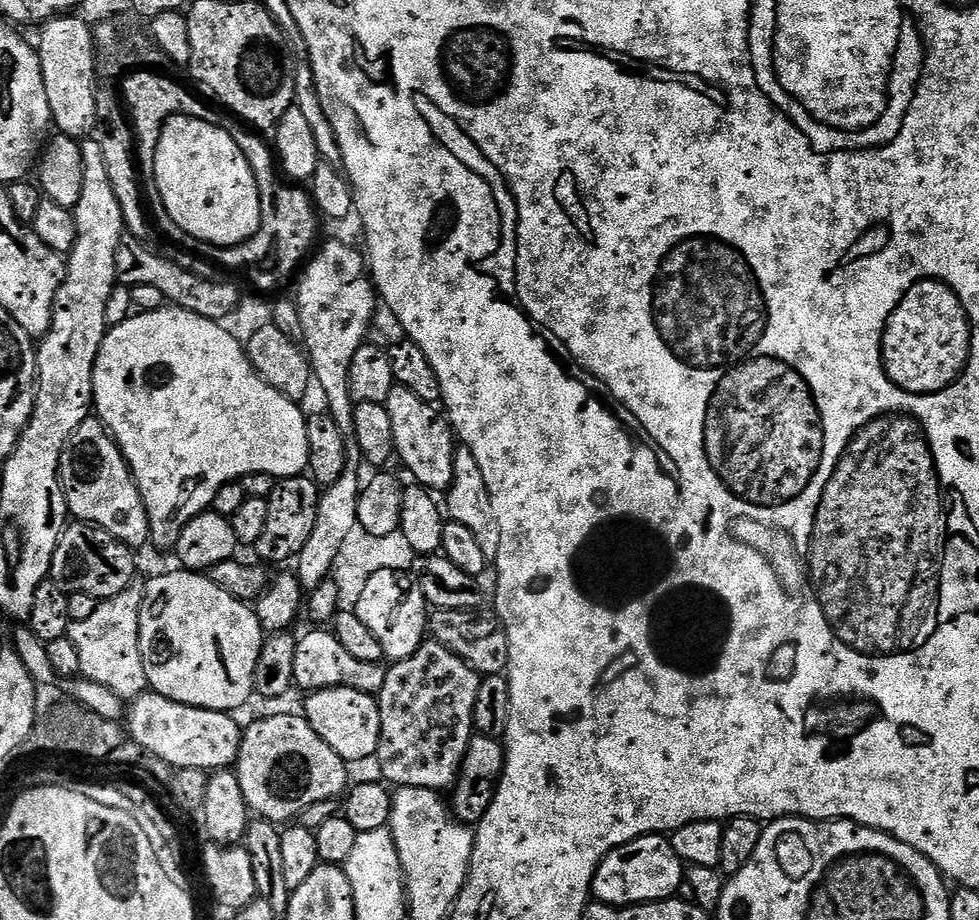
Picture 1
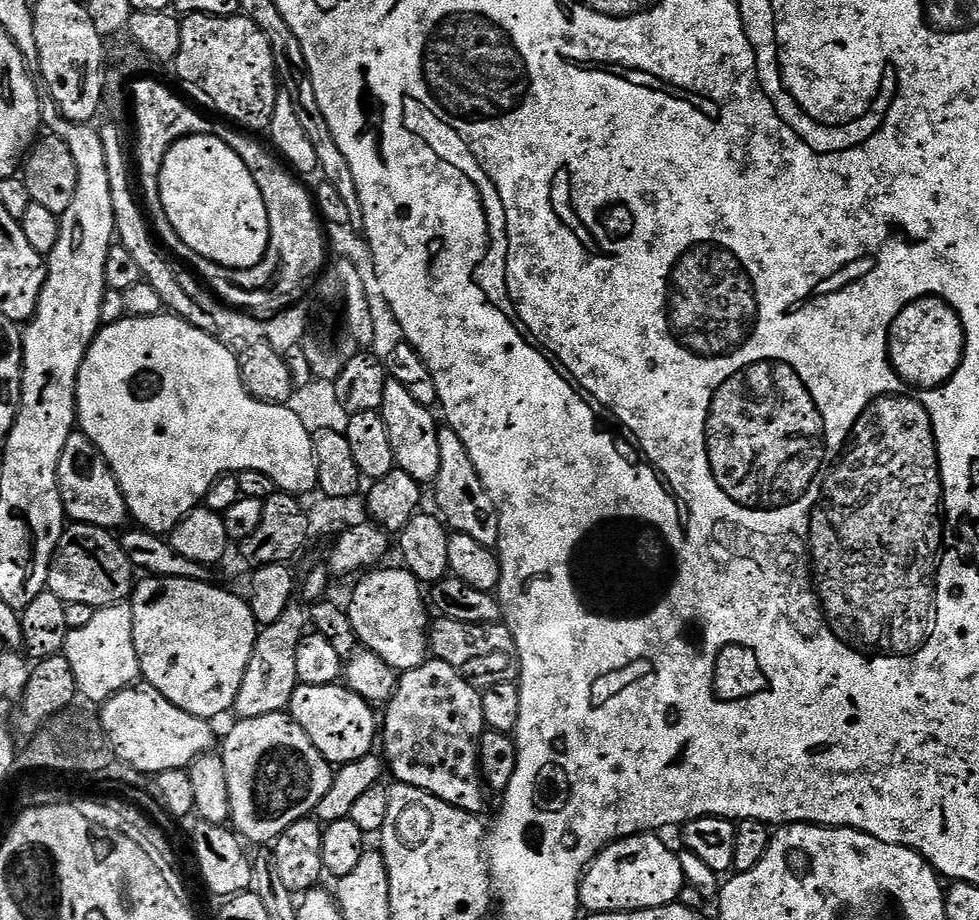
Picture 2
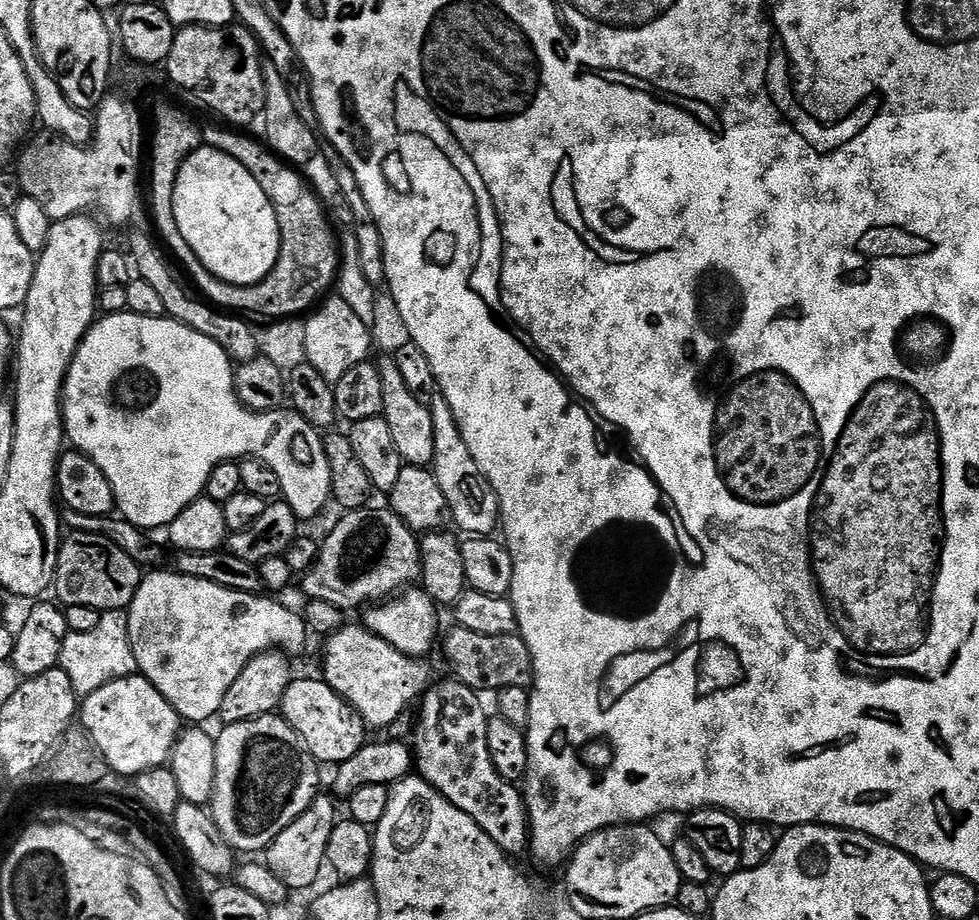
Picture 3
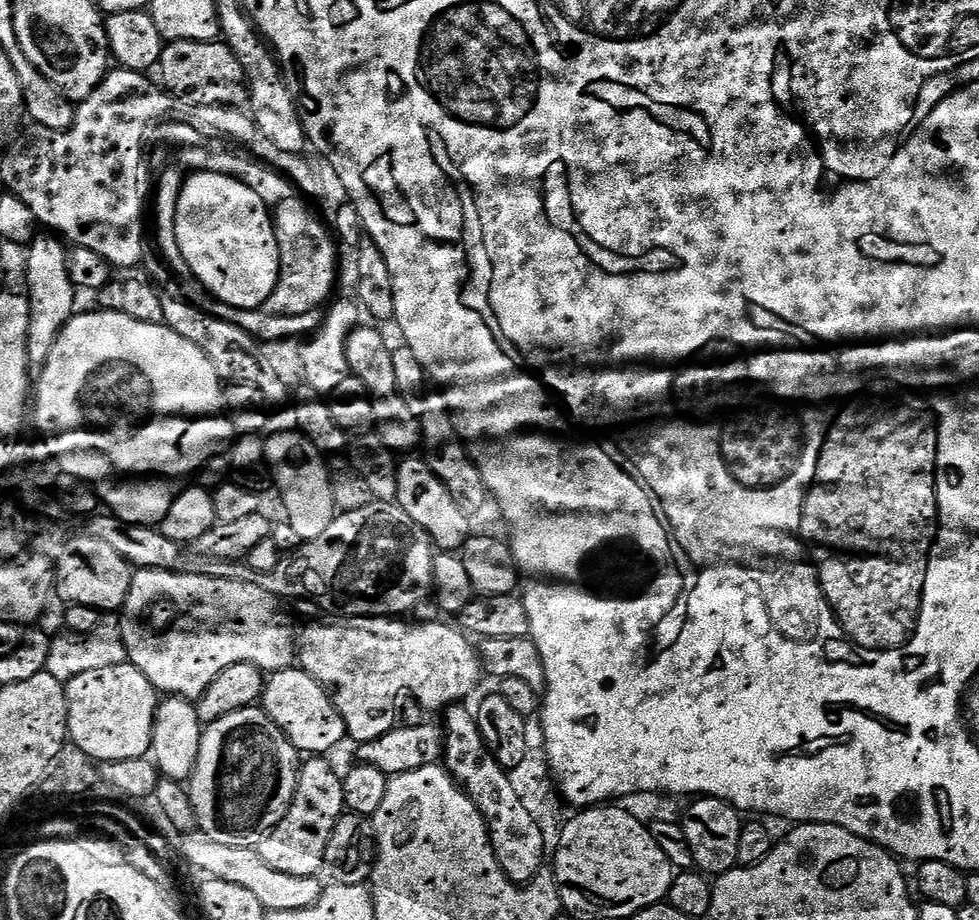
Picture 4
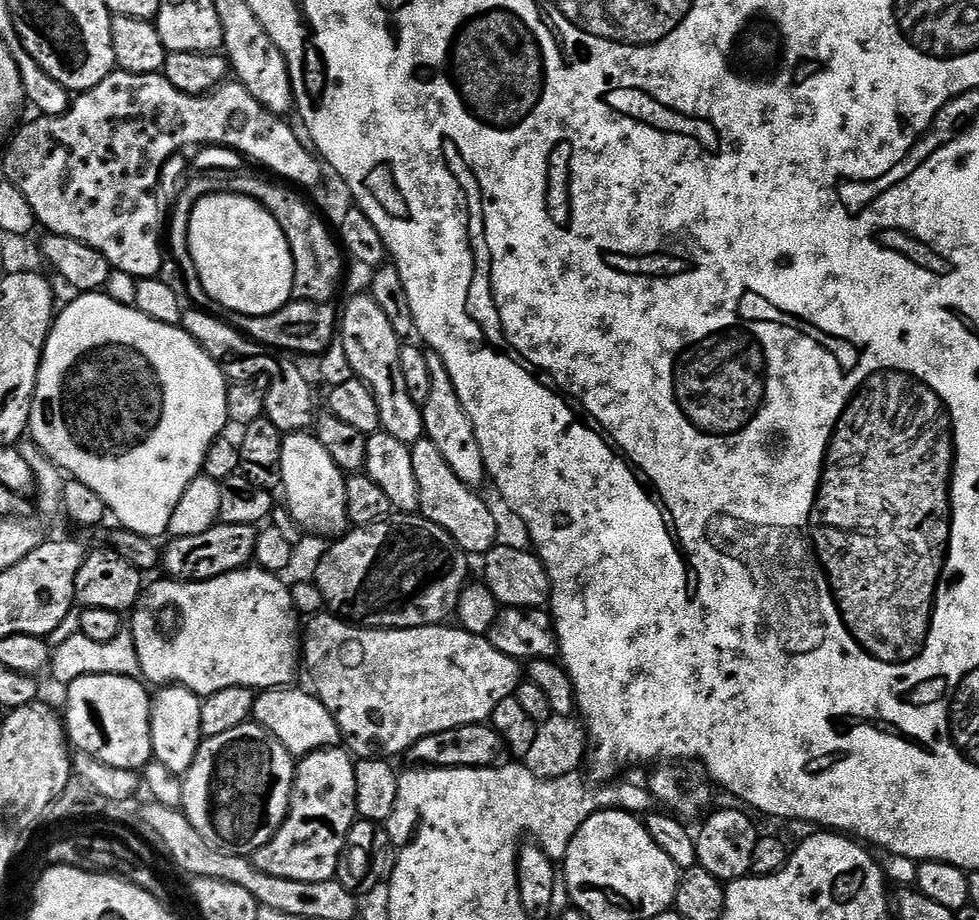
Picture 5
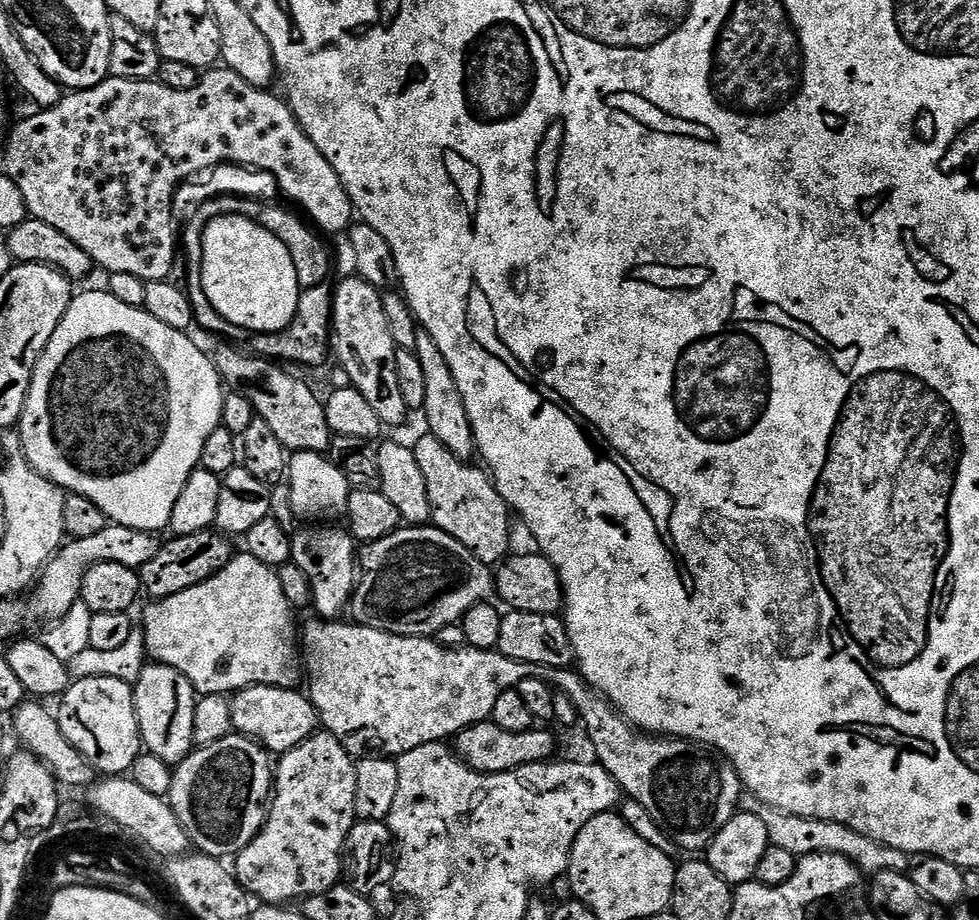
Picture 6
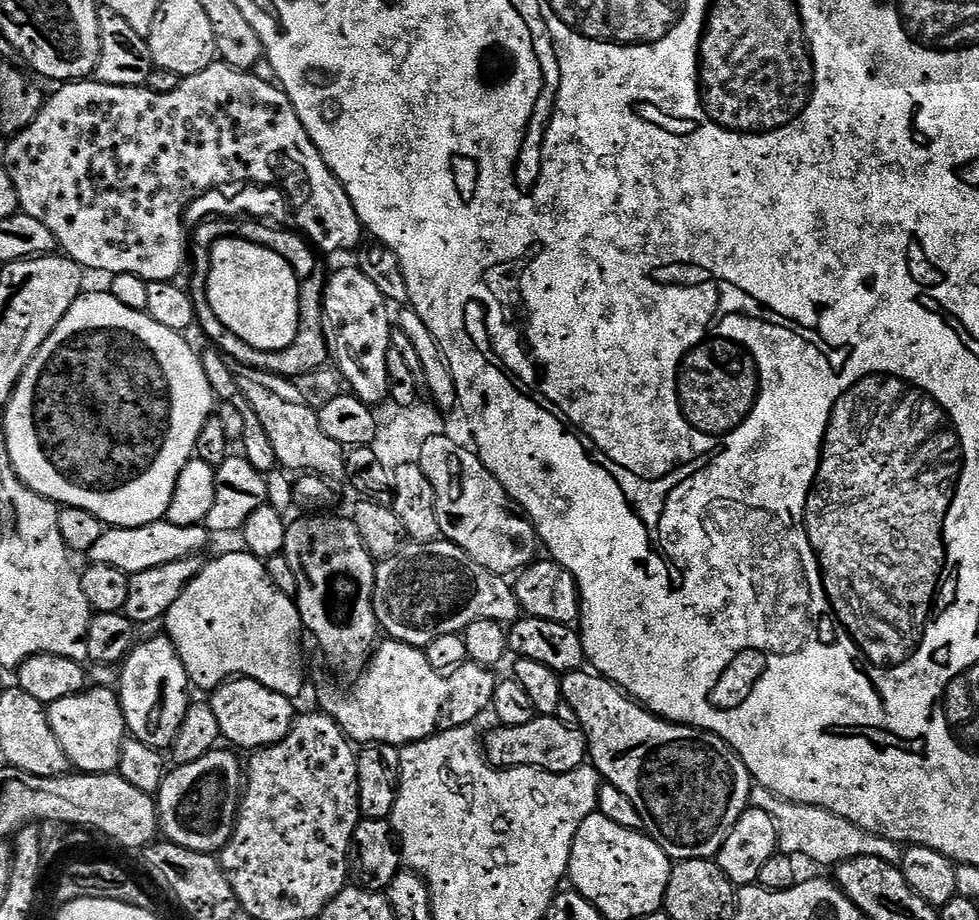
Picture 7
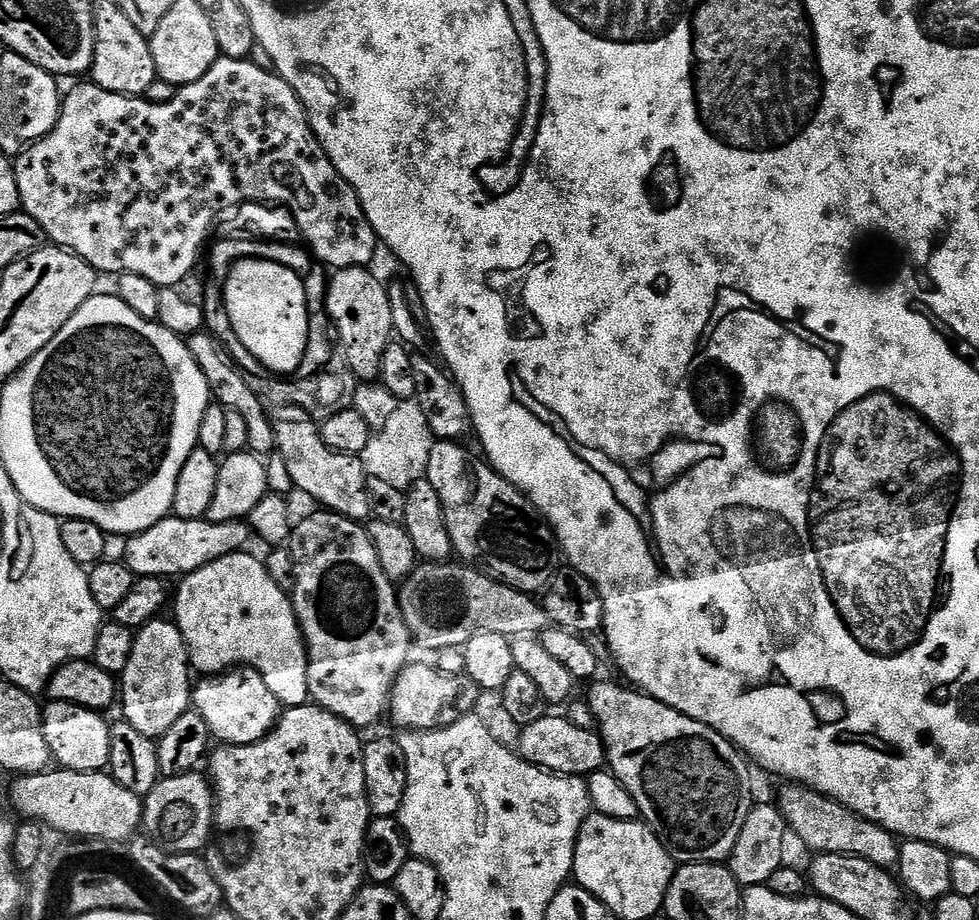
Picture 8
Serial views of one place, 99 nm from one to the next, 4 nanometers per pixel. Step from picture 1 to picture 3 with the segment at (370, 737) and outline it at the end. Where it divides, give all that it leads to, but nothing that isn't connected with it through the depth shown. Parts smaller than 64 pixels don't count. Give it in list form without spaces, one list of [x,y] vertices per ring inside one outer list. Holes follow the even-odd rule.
[[[293,679],[280,703],[279,711],[286,723],[294,726],[294,730],[310,750],[312,760],[321,765],[335,766],[346,762],[346,758],[354,758],[354,754],[358,754],[358,750],[366,742],[364,719],[323,679]]]

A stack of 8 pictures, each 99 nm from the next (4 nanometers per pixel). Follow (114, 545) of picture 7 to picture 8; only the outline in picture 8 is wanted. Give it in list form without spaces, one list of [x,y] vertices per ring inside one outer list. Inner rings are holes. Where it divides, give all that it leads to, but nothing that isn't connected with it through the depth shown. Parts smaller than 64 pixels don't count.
[[[165,518],[157,522],[154,526],[150,526],[150,530],[145,532],[139,532],[136,536],[127,537],[126,544],[128,544],[128,557],[126,557],[126,563],[128,569],[136,573],[137,577],[143,578],[146,576],[159,576],[161,578],[169,578],[168,576],[176,576],[175,578],[183,578],[189,576],[191,572],[197,572],[202,566],[206,566],[210,561],[217,560],[218,558],[226,558],[230,554],[235,552],[245,551],[249,546],[248,543],[253,543],[254,533],[251,528],[248,527],[244,520],[231,520],[230,522],[218,522],[217,524],[212,524],[209,520],[178,520],[175,518]]]

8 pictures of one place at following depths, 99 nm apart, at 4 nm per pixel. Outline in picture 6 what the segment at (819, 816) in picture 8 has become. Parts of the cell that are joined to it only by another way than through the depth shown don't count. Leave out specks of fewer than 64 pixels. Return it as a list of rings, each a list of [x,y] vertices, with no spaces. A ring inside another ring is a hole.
[[[746,790],[741,791],[736,803],[737,811],[754,814],[765,823],[769,844],[779,846],[787,850],[797,858],[809,856],[811,853],[828,852],[842,854],[865,874],[876,875],[880,872],[903,872],[907,871],[910,863],[909,855],[900,850],[894,850],[885,844],[874,842],[841,823],[826,822],[824,819],[806,819],[798,815],[790,815],[779,811],[776,807],[766,805],[756,795]]]

